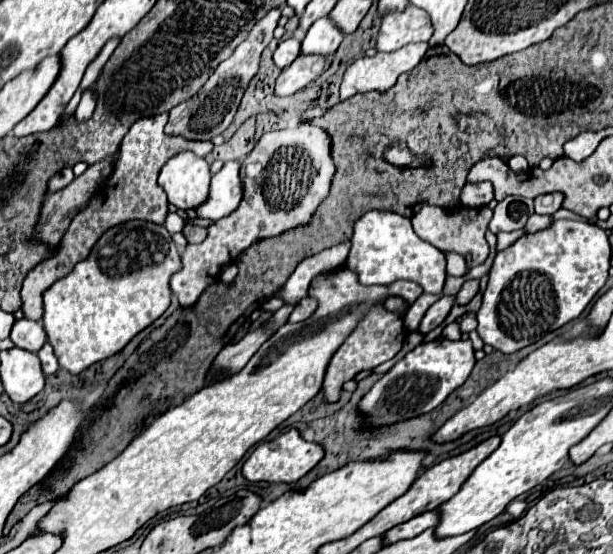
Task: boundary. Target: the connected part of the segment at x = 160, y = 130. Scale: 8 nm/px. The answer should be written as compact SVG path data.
M156 114L150 118L140 118L132 124L132 130L124 136L124 140L120 144L120 152L118 152L120 158L114 166L112 176L102 184L102 190L90 200L86 210L82 210L72 220L68 232L64 234L64 240L60 242L60 250L56 252L56 256L38 264L36 268L32 268L28 272L24 286L22 286L22 312L28 320L42 320L42 316L44 316L42 292L46 288L50 288L56 280L64 278L74 268L74 264L84 260L90 254L92 244L96 244L98 238L106 230L110 230L122 222L128 222L128 220L146 220L146 222L154 222L154 224L164 224L164 220L168 216L168 200L164 196L164 190L156 182L160 168L172 156L176 156L184 150L192 150L196 156L204 158L214 148L212 142L192 142L186 138L166 136L164 134L166 122L168 122L168 114Z

